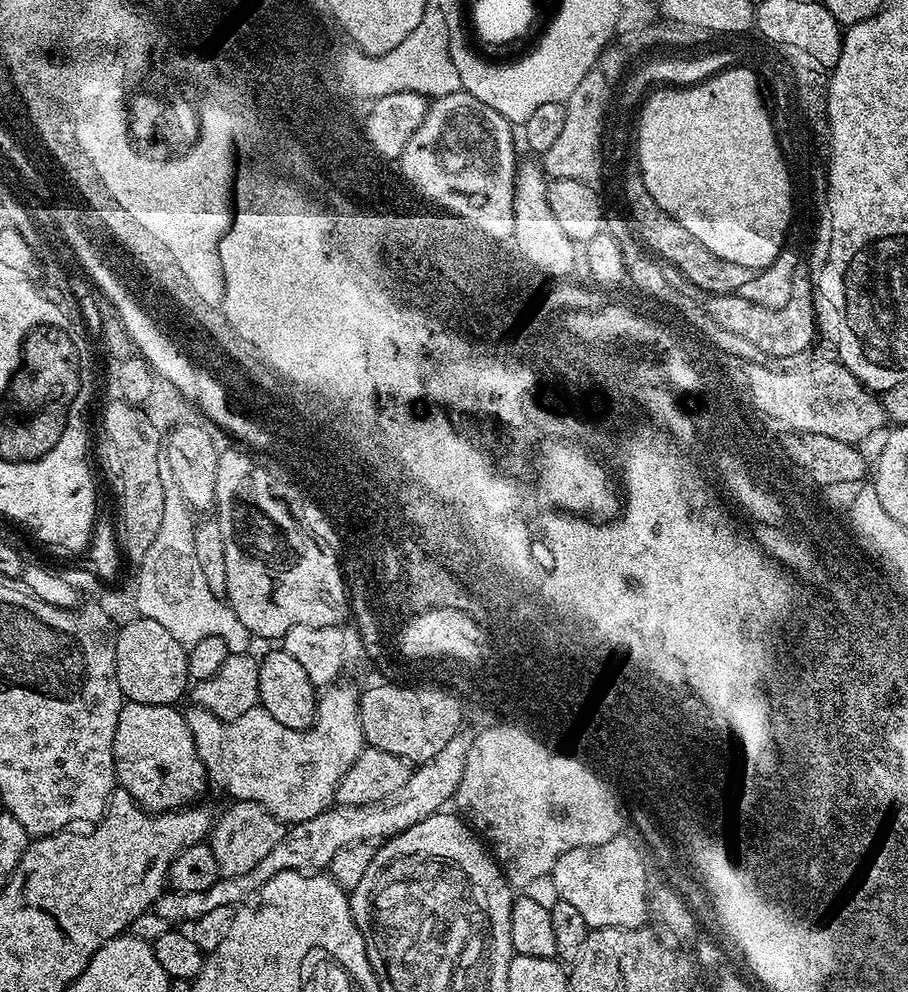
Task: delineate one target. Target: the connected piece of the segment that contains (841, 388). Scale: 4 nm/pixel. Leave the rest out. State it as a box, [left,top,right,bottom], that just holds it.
[748,358,887,443]

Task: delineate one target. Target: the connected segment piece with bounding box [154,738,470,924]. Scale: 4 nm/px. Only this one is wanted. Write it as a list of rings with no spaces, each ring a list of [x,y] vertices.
[[[467,739],[451,740],[446,750],[442,750],[442,754],[438,754],[433,760],[421,763],[413,771],[404,789],[387,802],[359,806],[333,806],[306,822],[291,825],[285,831],[282,842],[278,842],[278,846],[274,846],[274,850],[270,850],[270,854],[266,854],[266,858],[262,858],[262,862],[258,862],[258,866],[254,866],[254,870],[246,874],[221,878],[218,882],[214,882],[214,886],[210,886],[210,890],[164,891],[156,899],[154,911],[159,918],[164,918],[172,924],[176,924],[178,920],[191,922],[202,918],[202,914],[215,910],[217,906],[236,906],[247,901],[262,885],[270,882],[274,874],[324,870],[331,865],[334,854],[338,854],[338,850],[348,848],[351,844],[373,842],[372,840],[383,842],[406,831],[410,826],[425,820],[427,816],[441,811],[447,805],[444,803],[447,800],[449,803],[455,797],[462,782],[464,767],[468,764],[469,745]]]

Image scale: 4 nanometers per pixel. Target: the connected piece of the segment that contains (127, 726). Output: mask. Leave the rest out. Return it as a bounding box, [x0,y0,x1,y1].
[112,702,210,812]

